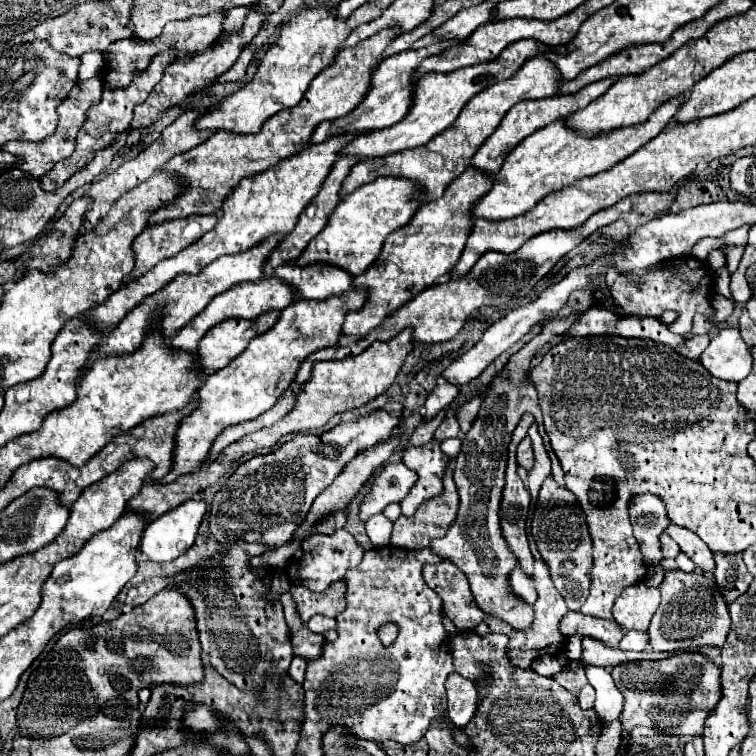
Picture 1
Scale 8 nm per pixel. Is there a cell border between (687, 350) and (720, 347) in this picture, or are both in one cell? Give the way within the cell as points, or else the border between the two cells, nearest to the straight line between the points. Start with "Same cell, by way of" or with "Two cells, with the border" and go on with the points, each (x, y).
Two cells, with the border (699, 360), (700, 355), (707, 349), (707, 346), (709, 346), (711, 336)

